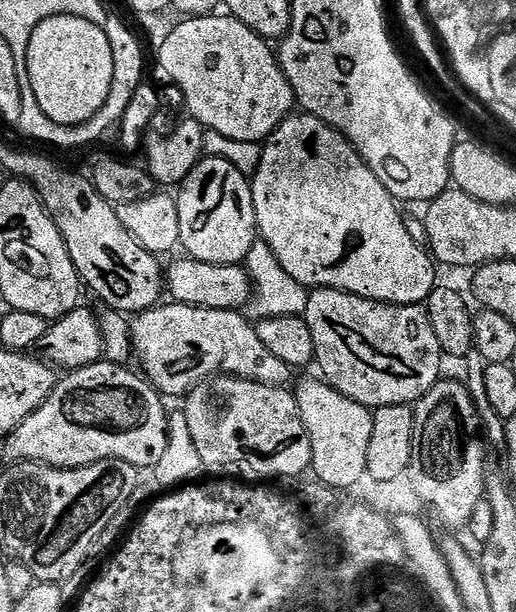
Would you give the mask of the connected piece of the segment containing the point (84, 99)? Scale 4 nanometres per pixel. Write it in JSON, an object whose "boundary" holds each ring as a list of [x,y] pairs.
{"boundary":[[[57,16],[39,22],[30,36],[30,44],[26,48],[23,72],[29,75],[28,91],[39,102],[43,114],[51,118],[51,122],[63,124],[85,124],[100,110],[103,102],[107,102],[107,94],[111,90],[112,56],[111,46],[107,40],[104,27],[85,21],[83,18]]]}

